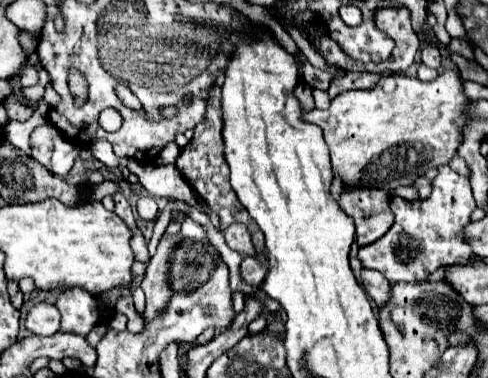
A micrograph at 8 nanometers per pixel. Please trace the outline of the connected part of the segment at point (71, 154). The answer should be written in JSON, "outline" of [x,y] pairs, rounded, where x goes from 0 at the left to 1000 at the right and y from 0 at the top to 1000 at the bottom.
{"outline":[[[102,325],[74,336],[61,357],[61,378],[66,415],[119,468],[135,463],[148,447],[148,431],[164,405],[160,384]]]}

